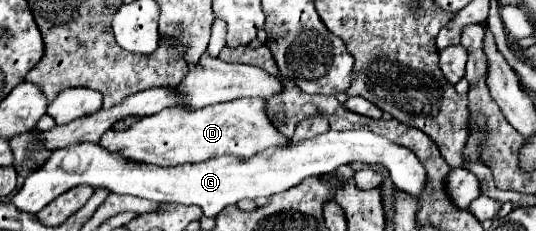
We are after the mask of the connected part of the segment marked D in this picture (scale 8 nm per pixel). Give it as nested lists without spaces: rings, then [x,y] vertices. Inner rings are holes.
[[[241,98],[203,108],[165,108],[159,114],[145,116],[129,130],[109,130],[99,140],[101,146],[117,150],[137,162],[149,162],[155,166],[179,166],[187,162],[205,162],[217,156],[233,154],[251,158],[273,146],[285,146],[289,138],[277,130],[275,120],[267,114],[263,98]]]

